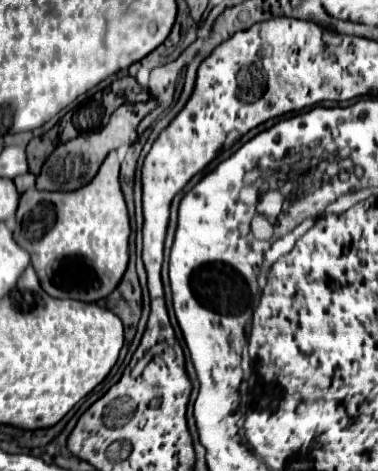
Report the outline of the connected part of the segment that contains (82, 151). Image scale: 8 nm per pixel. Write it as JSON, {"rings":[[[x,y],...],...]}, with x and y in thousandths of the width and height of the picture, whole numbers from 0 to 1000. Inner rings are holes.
{"rings":[[[392,212],[381,221],[328,221],[317,225],[296,251],[291,263],[280,263],[265,280],[249,285],[217,285],[217,293],[196,293],[185,301],[159,306],[116,344],[116,357],[106,365],[106,374],[95,378],[95,399],[101,403],[153,403],[153,408],[180,408],[180,403],[206,403],[217,395],[228,395],[259,365],[259,357],[270,352],[275,335],[286,331],[286,323],[307,318],[312,310],[333,306],[349,310],[365,293],[365,263],[370,255],[418,225],[413,212]]]}

